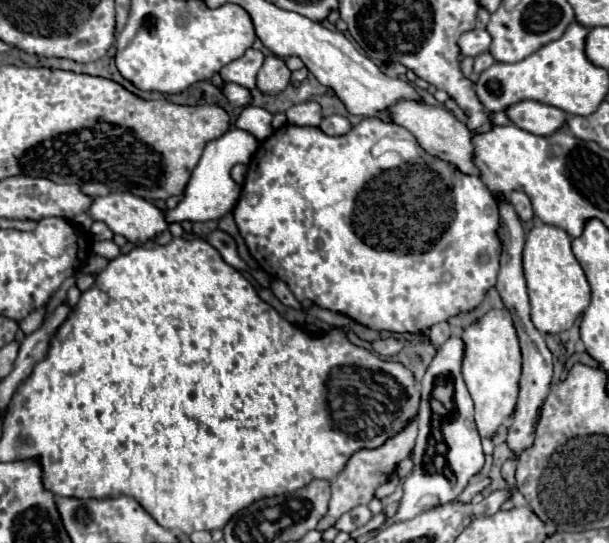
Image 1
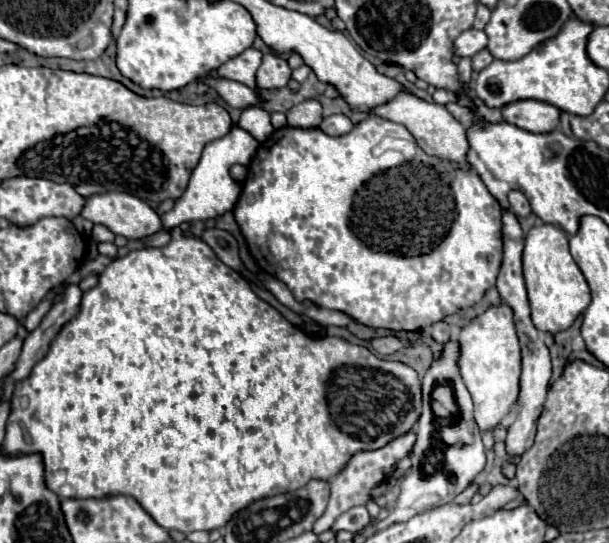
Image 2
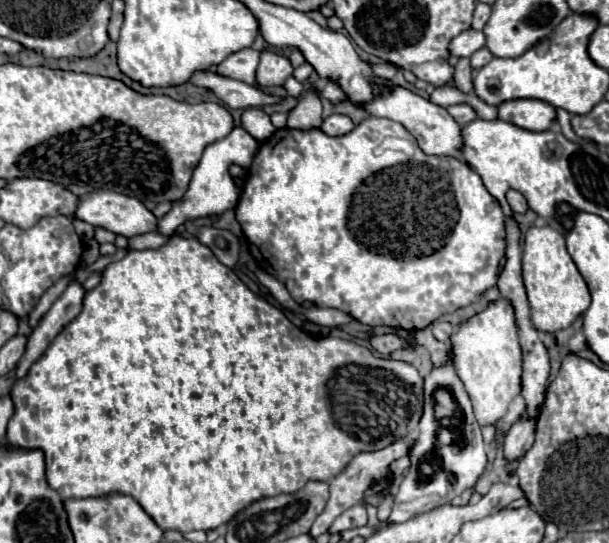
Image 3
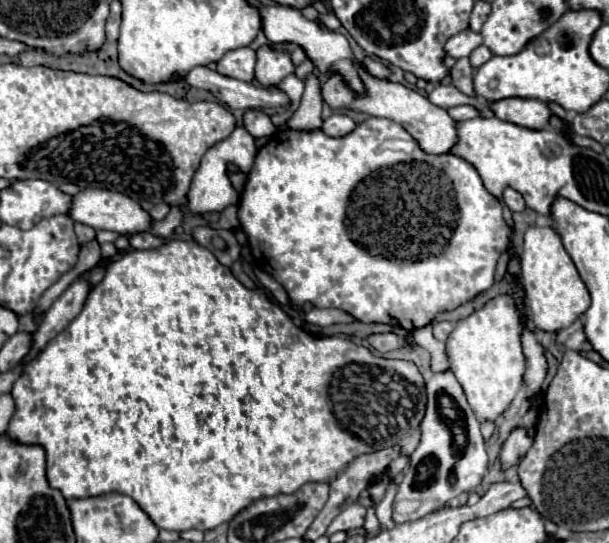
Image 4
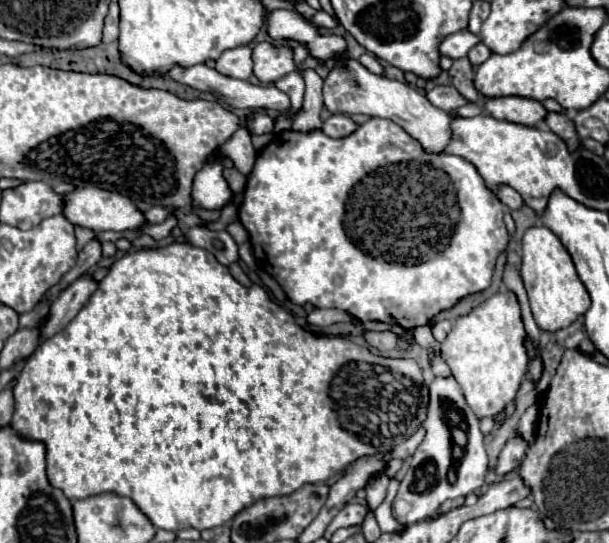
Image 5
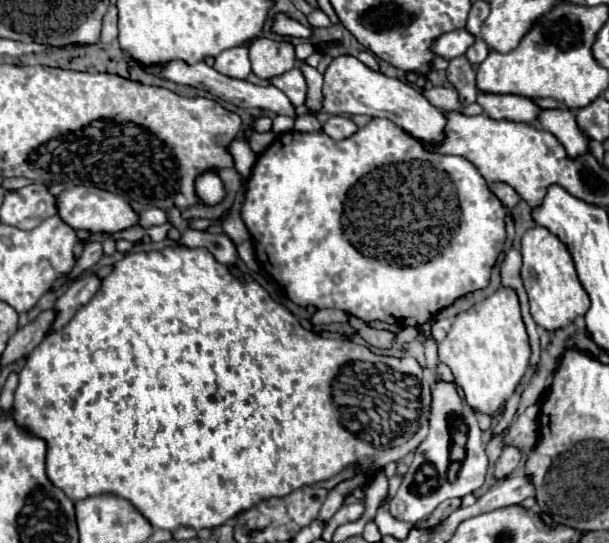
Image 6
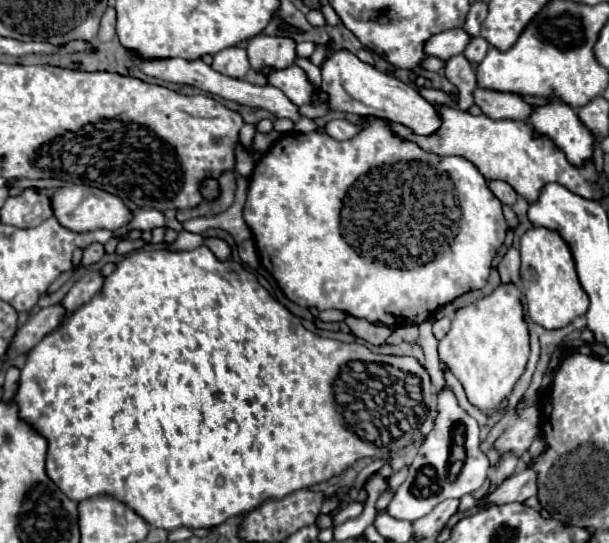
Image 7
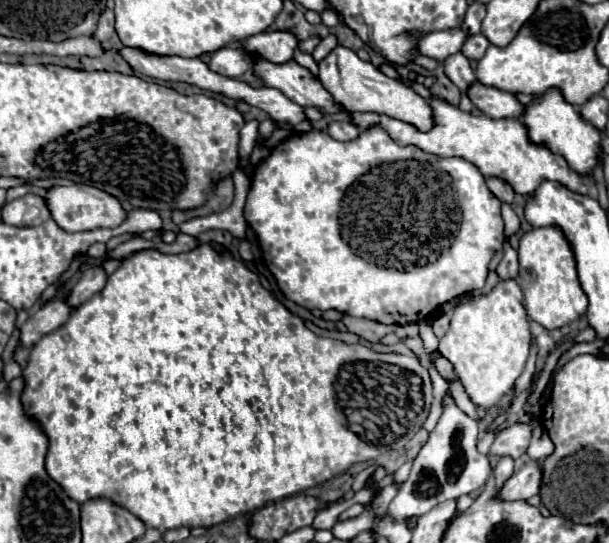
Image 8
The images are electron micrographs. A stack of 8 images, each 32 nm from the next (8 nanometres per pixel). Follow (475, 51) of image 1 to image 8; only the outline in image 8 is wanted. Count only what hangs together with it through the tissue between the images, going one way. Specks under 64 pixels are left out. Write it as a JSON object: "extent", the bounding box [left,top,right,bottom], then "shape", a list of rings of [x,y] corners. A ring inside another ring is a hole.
{"extent":[416,28,466,62],"shape":[[[462,28],[428,32],[428,34],[424,34],[422,38],[416,40],[416,50],[422,56],[428,56],[428,58],[442,62],[448,56],[460,52],[464,40],[466,40],[466,34],[462,32]]]}

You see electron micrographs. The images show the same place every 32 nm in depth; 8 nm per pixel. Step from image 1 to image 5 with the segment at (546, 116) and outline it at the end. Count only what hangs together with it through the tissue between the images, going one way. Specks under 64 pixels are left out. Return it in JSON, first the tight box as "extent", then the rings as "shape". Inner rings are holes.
{"extent":[480,96,546,126],"shape":[[[500,96],[500,98],[480,98],[486,114],[498,120],[508,120],[524,126],[540,126],[546,108],[530,98],[520,96]]]}

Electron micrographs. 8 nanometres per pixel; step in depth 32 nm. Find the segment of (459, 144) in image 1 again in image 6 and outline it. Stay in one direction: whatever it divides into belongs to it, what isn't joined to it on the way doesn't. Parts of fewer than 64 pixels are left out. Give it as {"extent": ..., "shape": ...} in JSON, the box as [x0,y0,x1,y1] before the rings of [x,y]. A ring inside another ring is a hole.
{"extent":[320,54,444,144],"shape":[[[342,54],[336,56],[324,72],[324,102],[320,112],[326,114],[366,114],[372,118],[388,118],[396,126],[404,128],[410,136],[420,138],[424,142],[438,144],[444,138],[444,112],[432,106],[422,92],[412,88],[410,84],[400,82],[398,78],[388,78],[382,72],[376,72],[362,64],[358,58]]]}

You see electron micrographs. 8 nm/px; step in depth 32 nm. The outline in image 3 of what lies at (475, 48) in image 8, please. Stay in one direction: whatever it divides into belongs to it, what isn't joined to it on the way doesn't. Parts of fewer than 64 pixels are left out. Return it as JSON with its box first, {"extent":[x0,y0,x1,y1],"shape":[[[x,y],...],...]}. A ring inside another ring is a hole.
{"extent":[470,46,492,70],"shape":[[[484,46],[480,50],[476,50],[472,56],[470,56],[470,62],[472,62],[472,68],[474,70],[480,70],[484,64],[488,64],[492,60],[492,52]]]}

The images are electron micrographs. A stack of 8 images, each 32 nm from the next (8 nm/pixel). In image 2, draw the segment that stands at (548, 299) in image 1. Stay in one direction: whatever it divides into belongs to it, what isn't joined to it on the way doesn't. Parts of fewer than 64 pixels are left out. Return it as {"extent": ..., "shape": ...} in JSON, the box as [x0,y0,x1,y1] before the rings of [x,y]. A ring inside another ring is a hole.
{"extent":[524,224,590,332],"shape":[[[552,224],[534,226],[526,234],[524,244],[524,282],[532,308],[532,322],[542,332],[560,332],[572,326],[572,322],[588,308],[590,288],[568,252],[568,234]]]}

